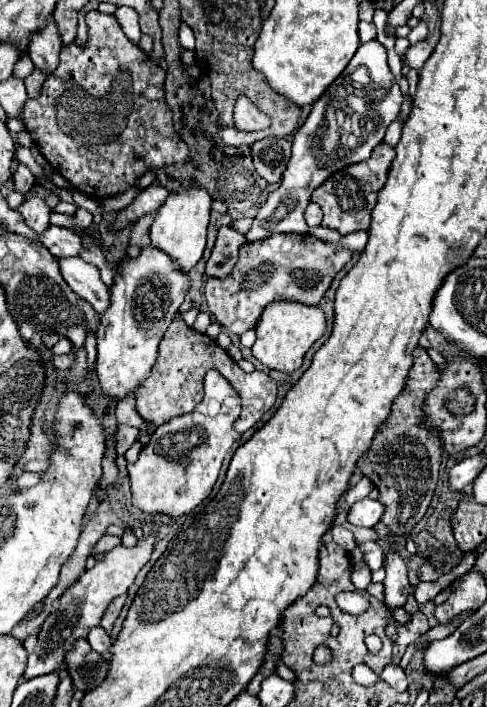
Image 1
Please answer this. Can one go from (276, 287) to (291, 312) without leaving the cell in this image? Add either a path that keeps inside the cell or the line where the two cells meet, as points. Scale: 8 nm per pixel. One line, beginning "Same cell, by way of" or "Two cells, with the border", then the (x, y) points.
Two cells, with the border (255, 327), (264, 309), (274, 301), (287, 299), (288, 301), (305, 303), (306, 305), (318, 305)

